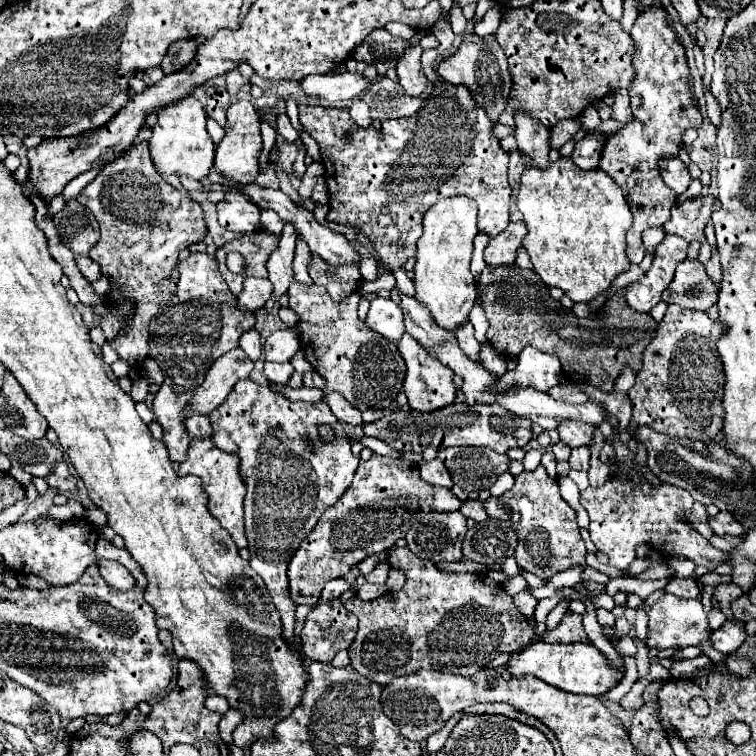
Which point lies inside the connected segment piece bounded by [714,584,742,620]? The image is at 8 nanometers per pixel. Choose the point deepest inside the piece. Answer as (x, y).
(725, 593)

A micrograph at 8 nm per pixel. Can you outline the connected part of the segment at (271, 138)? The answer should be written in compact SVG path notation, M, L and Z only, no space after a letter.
M261 122L260 129L263 140L262 156L260 156L260 168L266 170L266 168L268 168L269 152L276 143L277 132L267 122Z

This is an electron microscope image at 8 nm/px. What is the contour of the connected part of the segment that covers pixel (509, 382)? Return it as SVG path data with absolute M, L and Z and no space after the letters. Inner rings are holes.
M528 346L518 356L518 366L504 376L500 376L494 390L510 388L510 386L532 386L540 392L548 392L552 386L558 386L562 378L560 360L554 354L542 354L540 350Z

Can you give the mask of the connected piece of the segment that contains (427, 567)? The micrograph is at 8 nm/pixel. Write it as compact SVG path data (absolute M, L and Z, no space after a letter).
M394 547L389 554L391 566L406 575L406 586L400 592L386 592L376 600L366 602L354 596L344 604L346 610L354 612L360 620L360 630L348 648L352 666L380 686L386 686L398 676L418 672L420 668L472 676L498 654L512 654L538 640L550 644L590 644L580 614L566 612L556 628L538 636L536 628L518 612L502 584L478 574L444 572L432 564L432 560L410 560L418 556L408 547Z

